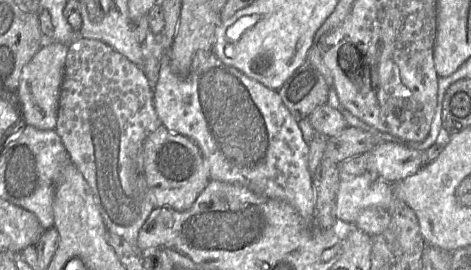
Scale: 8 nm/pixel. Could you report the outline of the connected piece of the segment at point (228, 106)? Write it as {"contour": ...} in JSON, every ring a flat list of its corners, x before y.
{"contour":[[165,53,161,57,159,76,154,87,153,102,157,116,161,122,160,125,163,125,171,132,176,132,188,137,198,146,208,167,210,180,238,183,259,195,285,201,296,209,307,224,314,225,315,194,312,185,312,175,308,169,309,144,304,141,298,121,294,119,288,108,284,105,277,90,270,89,257,80,245,75,238,69,223,63,213,53,210,53,204,62,193,69,189,75,186,77,180,77,171,68,169,53]]}

